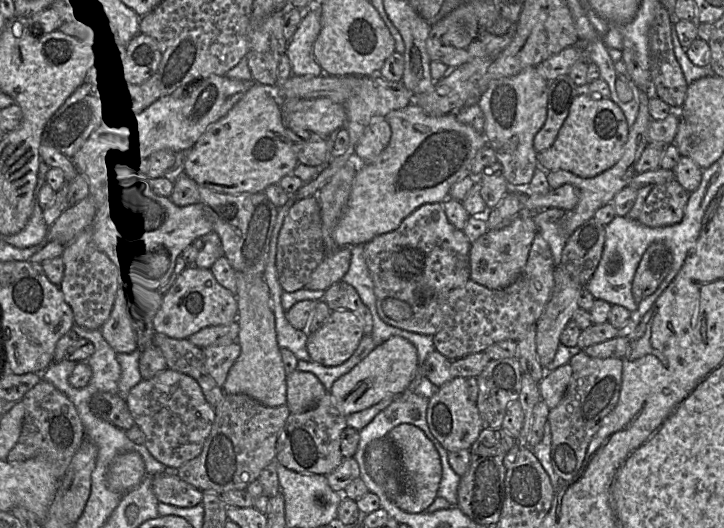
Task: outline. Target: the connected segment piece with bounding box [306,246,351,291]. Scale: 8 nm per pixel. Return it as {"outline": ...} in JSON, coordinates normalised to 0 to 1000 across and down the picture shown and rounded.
{"outline":[[[475,466],[453,479],[434,509],[423,545],[450,551],[461,536],[474,532],[472,527],[482,509],[485,468]]]}

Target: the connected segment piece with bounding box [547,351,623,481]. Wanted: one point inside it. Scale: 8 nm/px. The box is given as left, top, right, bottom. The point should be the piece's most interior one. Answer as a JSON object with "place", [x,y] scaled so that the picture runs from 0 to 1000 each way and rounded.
{"place":[819,741]}

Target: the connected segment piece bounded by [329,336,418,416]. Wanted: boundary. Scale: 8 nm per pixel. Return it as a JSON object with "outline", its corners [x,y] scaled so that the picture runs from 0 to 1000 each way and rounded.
{"outline":[[[541,636],[521,653],[486,701],[467,716],[459,729],[457,750],[465,775],[475,786],[503,777],[535,750],[548,750],[561,741],[576,714],[577,674],[575,657],[552,636]]]}

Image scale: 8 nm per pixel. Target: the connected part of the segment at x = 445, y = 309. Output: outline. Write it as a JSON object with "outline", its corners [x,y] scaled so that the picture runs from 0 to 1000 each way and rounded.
{"outline":[[[743,439],[724,511],[702,544],[677,549],[648,528],[640,542],[622,549],[612,566],[608,625],[598,636],[601,663],[624,684],[670,667],[675,655],[695,644],[717,646],[740,616],[761,563],[765,509],[761,472]]]}

